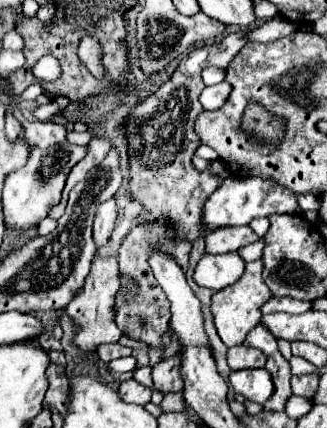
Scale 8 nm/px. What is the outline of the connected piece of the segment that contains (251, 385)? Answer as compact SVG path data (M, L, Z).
M244 369L244 371L232 371L230 383L236 393L244 395L248 401L264 403L274 393L272 377L266 369Z

